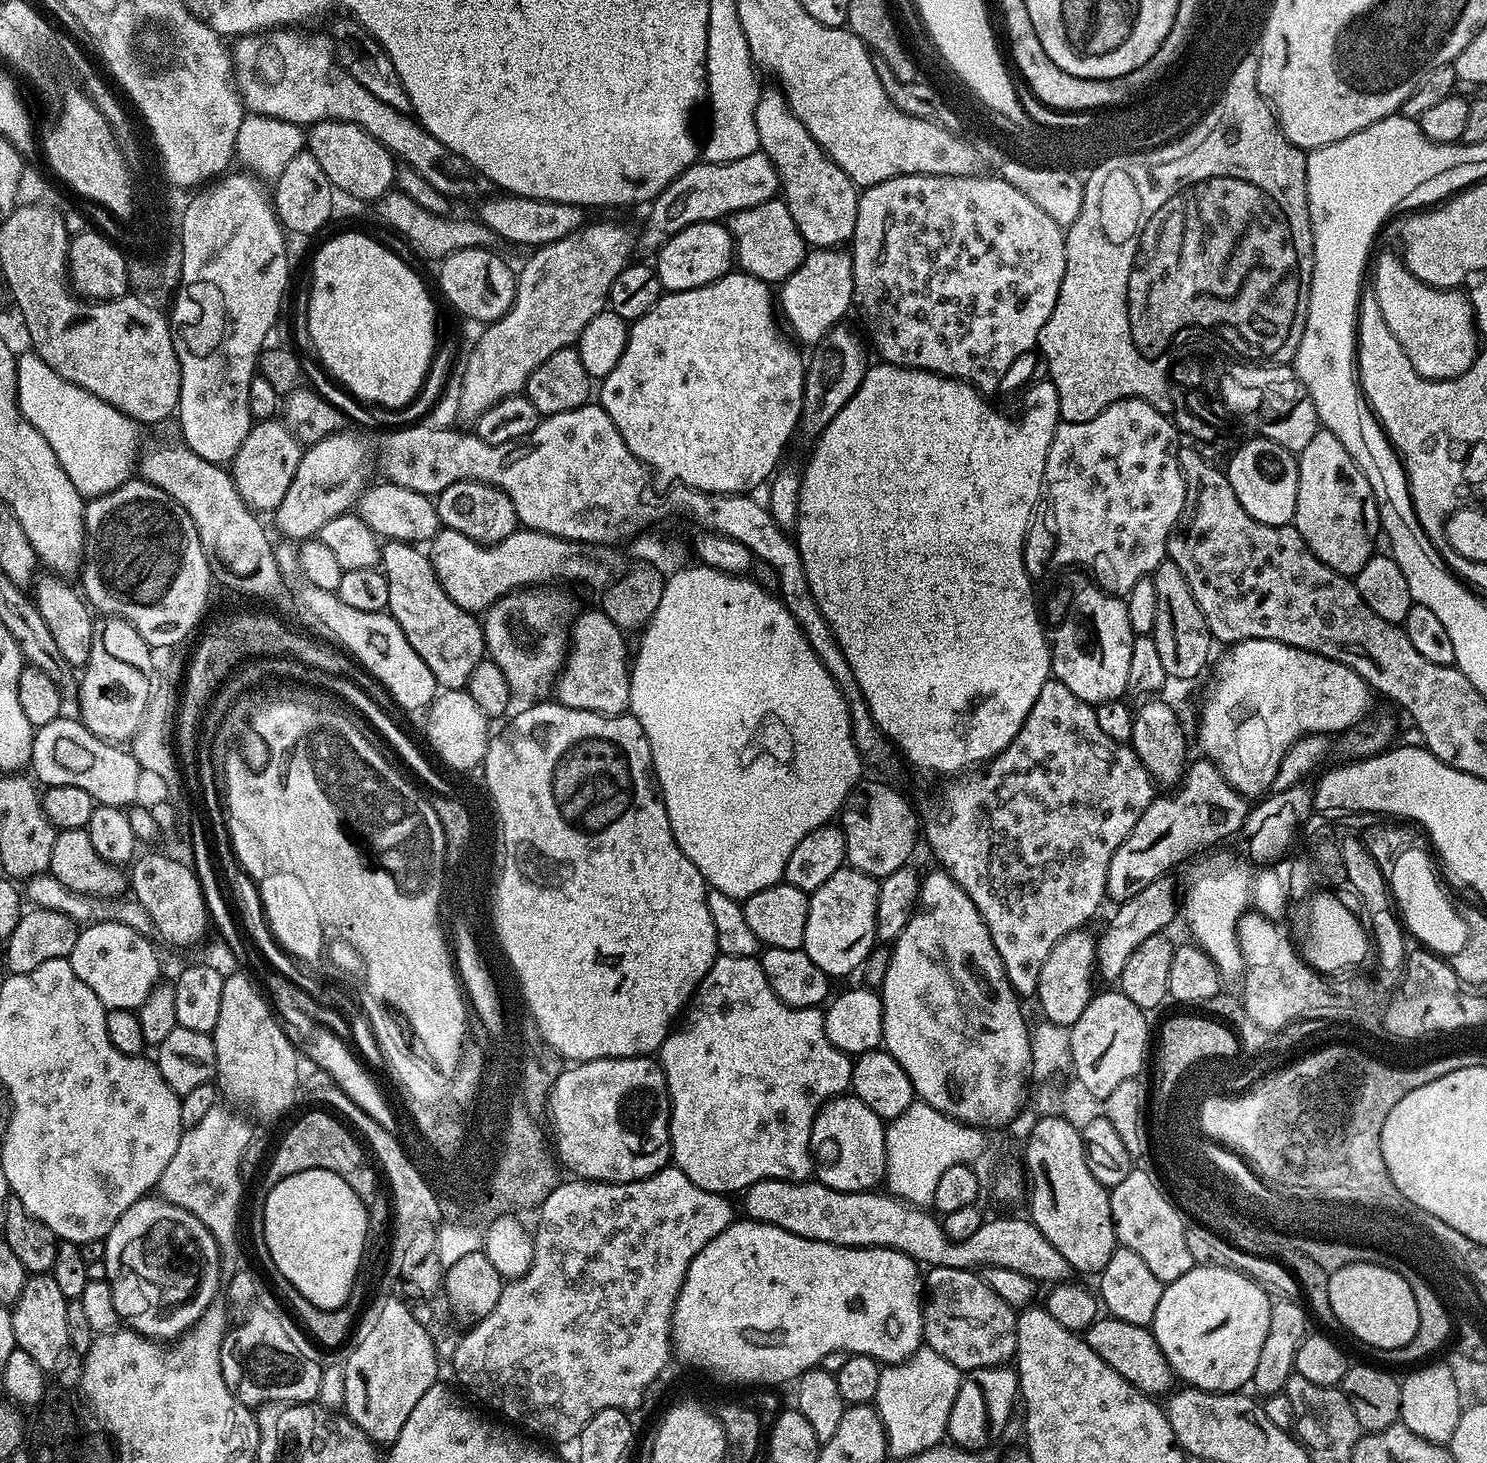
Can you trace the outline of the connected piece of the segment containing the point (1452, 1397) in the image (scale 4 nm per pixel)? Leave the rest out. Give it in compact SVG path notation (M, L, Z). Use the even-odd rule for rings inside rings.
M1436 1362L1413 1367L1409 1371L1412 1373L1400 1380L1399 1423L1405 1424L1420 1438L1426 1438L1426 1442L1447 1445L1458 1426L1458 1418L1462 1411L1462 1397L1458 1392L1457 1383L1454 1382L1454 1376L1451 1374L1448 1363L1432 1363Z

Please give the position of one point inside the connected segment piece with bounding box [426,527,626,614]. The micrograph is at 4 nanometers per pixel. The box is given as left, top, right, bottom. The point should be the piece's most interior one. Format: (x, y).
(476, 575)

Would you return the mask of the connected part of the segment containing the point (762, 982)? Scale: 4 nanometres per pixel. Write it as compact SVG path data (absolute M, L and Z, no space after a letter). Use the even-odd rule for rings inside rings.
M721 956L710 966L706 978L692 993L692 999L686 1005L682 1019L669 1032L658 1050L658 1063L668 1087L668 1129L670 1130L670 1160L694 1182L694 1186L702 1186L702 1190L723 1192L725 1194L743 1193L754 1182L759 1180L806 1180L813 1175L812 1127L818 1110L826 1101L835 1096L843 1096L852 1086L853 1057L845 1053L826 1034L826 1022L823 1011L819 1007L792 1008L774 994L770 982L766 982L766 974L762 970L756 956Z

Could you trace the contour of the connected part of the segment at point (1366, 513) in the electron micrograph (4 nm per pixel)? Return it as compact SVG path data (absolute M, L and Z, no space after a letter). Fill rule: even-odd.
M1318 430L1314 438L1310 438L1310 443L1306 445L1306 450L1298 454L1296 462L1298 466L1298 502L1296 503L1296 515L1294 526L1298 534L1310 546L1310 550L1330 570L1349 578L1355 578L1366 566L1366 562L1377 551L1376 535L1379 537L1382 532L1380 523L1380 508L1376 504L1376 495L1366 478L1366 474L1356 465L1350 450L1334 438L1334 434L1327 430Z

